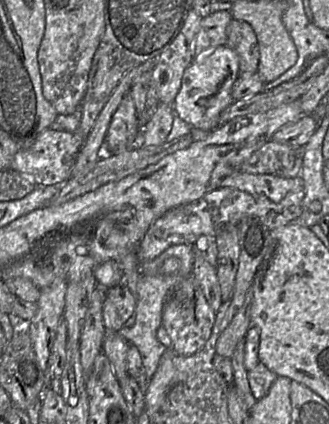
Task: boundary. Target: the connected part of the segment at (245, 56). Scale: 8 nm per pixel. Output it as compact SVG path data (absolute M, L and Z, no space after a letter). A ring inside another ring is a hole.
M233 19L227 28L226 46L238 56L240 74L257 74L260 51L256 34L251 25Z

